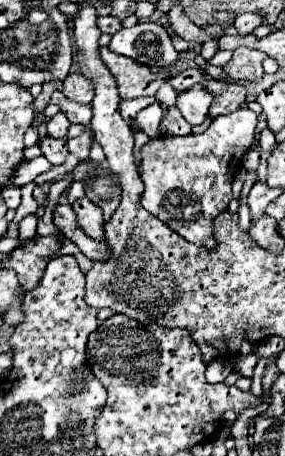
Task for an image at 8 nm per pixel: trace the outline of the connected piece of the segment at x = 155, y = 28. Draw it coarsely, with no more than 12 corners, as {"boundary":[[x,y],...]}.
{"boundary":[[152,22],[118,30],[108,48],[154,72],[178,60],[168,30]]}

